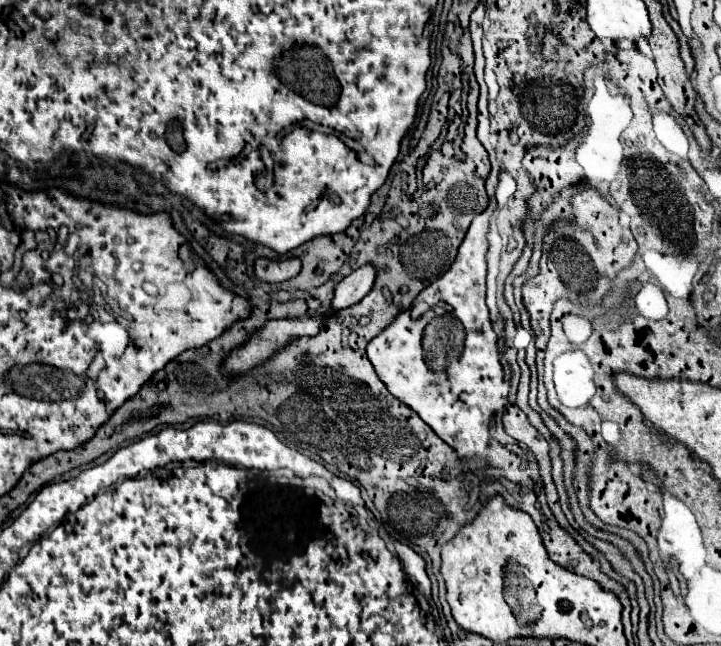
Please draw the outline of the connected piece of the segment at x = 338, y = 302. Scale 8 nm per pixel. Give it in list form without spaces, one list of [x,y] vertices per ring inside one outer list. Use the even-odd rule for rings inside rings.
[[[364,265],[360,269],[356,269],[354,273],[350,273],[348,277],[344,277],[334,291],[334,299],[332,299],[332,311],[340,311],[344,307],[356,305],[370,289],[374,283],[374,267],[372,265]]]

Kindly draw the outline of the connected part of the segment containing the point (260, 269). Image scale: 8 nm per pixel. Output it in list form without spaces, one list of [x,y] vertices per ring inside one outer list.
[[[258,257],[256,263],[254,263],[256,277],[260,281],[266,281],[266,283],[288,281],[288,279],[292,279],[292,277],[296,277],[300,273],[300,267],[302,267],[302,263],[296,257],[286,259],[286,261],[272,261],[272,259]]]

